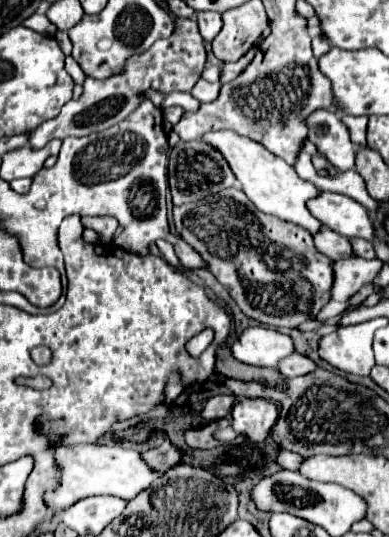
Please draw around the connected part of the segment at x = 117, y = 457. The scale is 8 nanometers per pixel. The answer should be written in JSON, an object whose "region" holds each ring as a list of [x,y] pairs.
{"region":[[[59,444],[55,450],[55,464],[61,470],[59,486],[45,492],[45,504],[53,516],[87,496],[109,494],[109,496],[119,496],[123,500],[131,500],[137,492],[145,490],[155,478],[161,476],[161,474],[153,472],[141,460],[137,450],[123,448],[123,446],[103,446],[103,444],[65,446],[65,444]]]}

